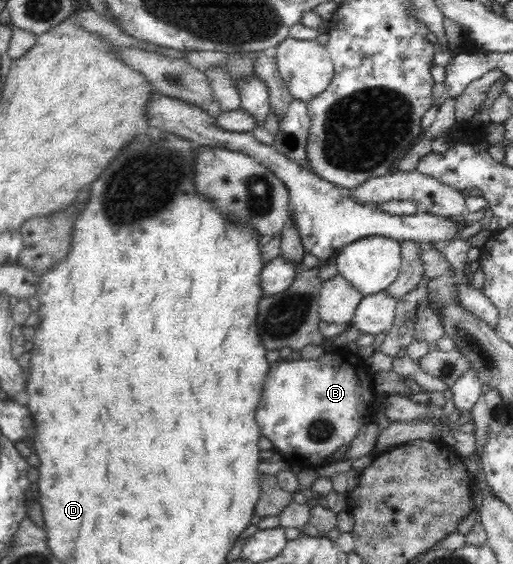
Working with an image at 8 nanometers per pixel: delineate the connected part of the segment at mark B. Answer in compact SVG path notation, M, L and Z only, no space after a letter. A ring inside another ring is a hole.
M328 347L319 359L270 362L256 412L260 432L271 440L278 457L293 465L315 468L326 464L371 422L370 404L375 400L372 379L358 355L349 354L349 348L344 347Z

